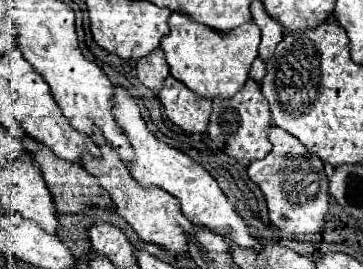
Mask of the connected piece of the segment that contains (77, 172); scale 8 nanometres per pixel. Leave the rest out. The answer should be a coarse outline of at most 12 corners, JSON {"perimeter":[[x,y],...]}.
{"perimeter":[[36,141],[42,169],[58,213],[88,205],[110,207],[100,181],[82,165],[56,157]]}

